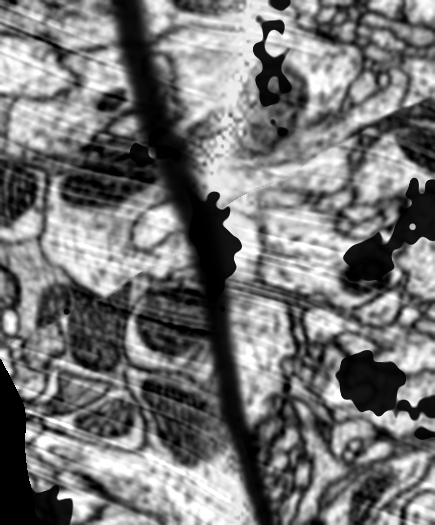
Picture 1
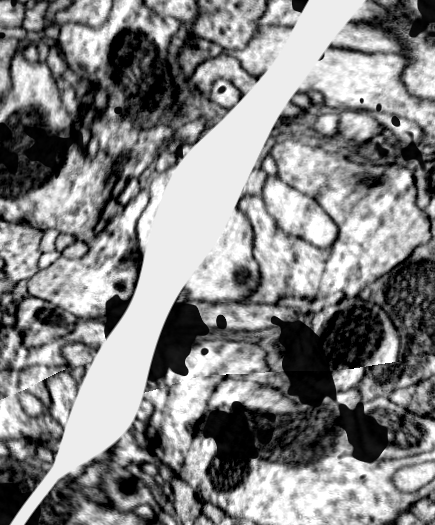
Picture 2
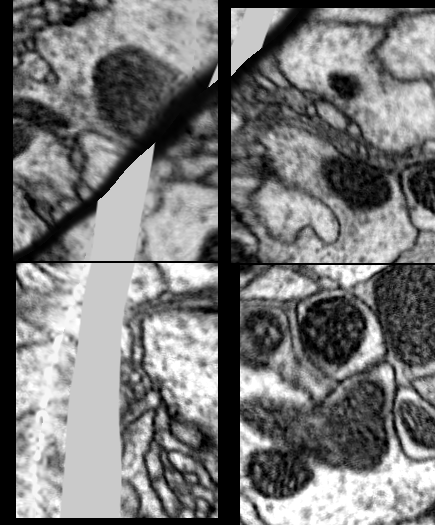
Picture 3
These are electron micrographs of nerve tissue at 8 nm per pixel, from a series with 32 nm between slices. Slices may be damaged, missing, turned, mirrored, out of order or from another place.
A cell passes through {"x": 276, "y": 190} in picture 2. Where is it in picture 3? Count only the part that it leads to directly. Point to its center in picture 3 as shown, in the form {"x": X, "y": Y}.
{"x": 284, "y": 212}

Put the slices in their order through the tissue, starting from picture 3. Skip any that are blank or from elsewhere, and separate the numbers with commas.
3, 1, 2

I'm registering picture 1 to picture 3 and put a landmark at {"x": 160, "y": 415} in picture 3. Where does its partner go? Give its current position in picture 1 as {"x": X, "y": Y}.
{"x": 290, "y": 408}

